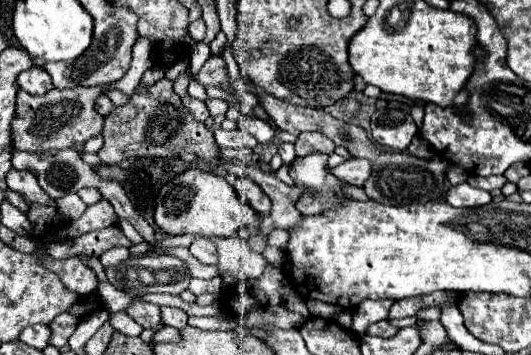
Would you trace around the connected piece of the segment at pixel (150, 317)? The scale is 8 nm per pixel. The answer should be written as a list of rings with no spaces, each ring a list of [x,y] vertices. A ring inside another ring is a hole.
[[[132,301],[132,303],[126,307],[126,313],[128,313],[136,323],[140,323],[142,327],[152,327],[152,329],[160,329],[160,327],[162,327],[162,323],[160,323],[160,309],[158,309],[158,305],[154,305],[154,303]]]

